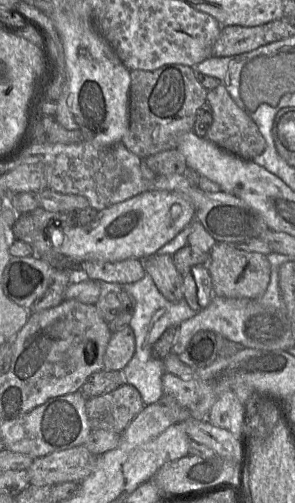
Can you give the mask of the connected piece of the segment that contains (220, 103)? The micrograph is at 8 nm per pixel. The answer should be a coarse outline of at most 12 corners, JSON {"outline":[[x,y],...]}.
{"outline":[[223,85],[208,90],[206,139],[244,160],[264,151],[256,123]]}

